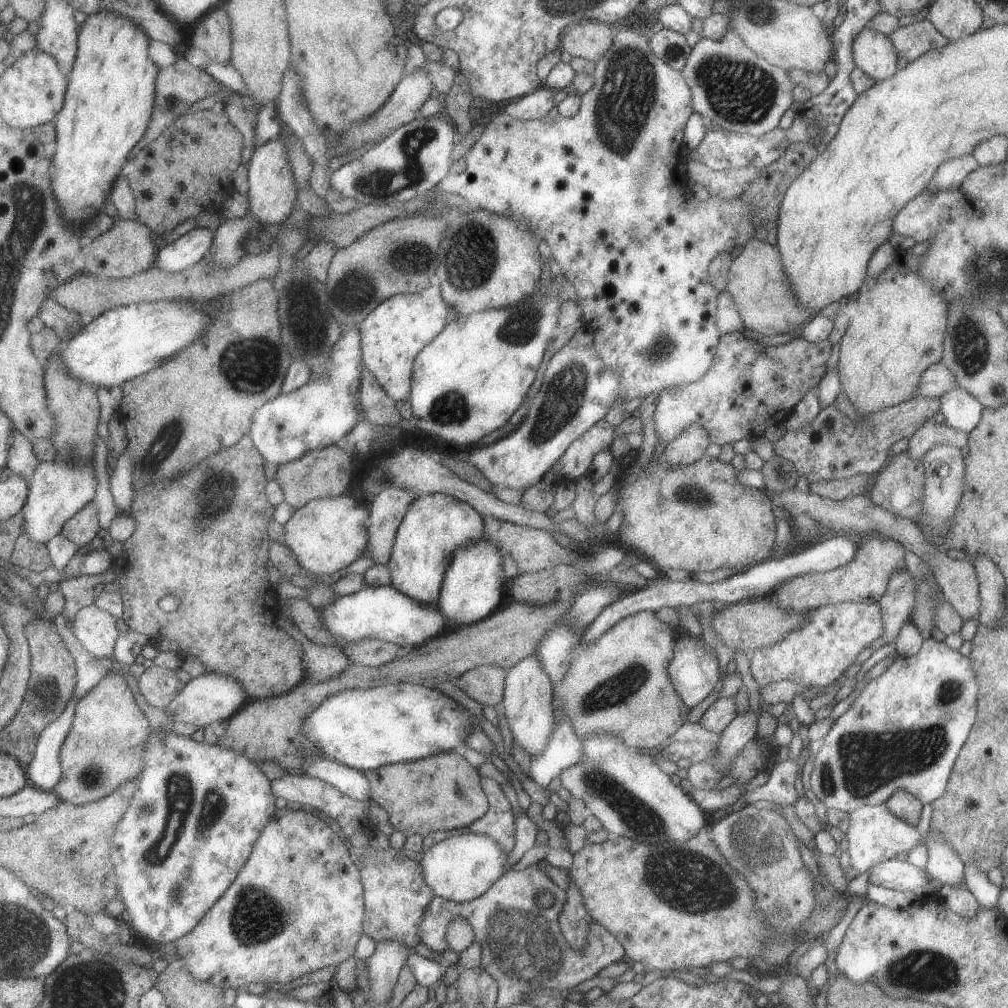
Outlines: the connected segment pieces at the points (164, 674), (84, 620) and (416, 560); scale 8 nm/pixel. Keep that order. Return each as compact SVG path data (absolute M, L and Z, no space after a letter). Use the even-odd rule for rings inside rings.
M154 664L144 669L136 682L147 704L158 709L167 708L175 700L177 692L186 686L183 680L179 680L175 670Z
M95 605L87 606L69 616L73 635L91 654L115 661L115 644L121 634L115 616Z
M429 494L415 498L399 528L390 564L393 586L413 600L440 606L441 590L455 552L461 546L477 544L485 532L484 516L471 504L447 494Z

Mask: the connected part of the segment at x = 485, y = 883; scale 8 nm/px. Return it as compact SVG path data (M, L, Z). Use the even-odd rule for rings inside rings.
M468 833L449 838L435 844L427 852L423 851L423 854L421 864L429 887L436 896L459 904L484 896L508 872L509 854L497 840L483 834Z

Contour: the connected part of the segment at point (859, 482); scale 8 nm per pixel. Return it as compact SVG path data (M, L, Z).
M857 475L845 480L811 482L809 492L827 499L844 500L856 495L869 495L873 475Z

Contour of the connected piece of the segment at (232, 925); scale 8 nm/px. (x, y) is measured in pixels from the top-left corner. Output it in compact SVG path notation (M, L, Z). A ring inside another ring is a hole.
M291 808L277 809L272 820L269 820L269 826L265 828L261 838L255 844L253 856L249 858L249 862L245 864L245 868L239 872L237 880L233 882L233 886L213 909L193 928L193 932L185 934L185 937L174 943L175 950L179 955L178 959L182 960L189 969L189 972L201 980L217 986L218 988L242 989L249 984L263 983L270 987L280 987L285 984L297 980L303 974L309 974L316 970L327 968L327 966L338 966L341 962L345 962L348 958L353 957L357 950L357 942L364 935L364 923L366 914L366 890L360 869L357 867L352 858L352 852L345 846L343 838L325 822L321 820L317 814L305 812L305 810L291 810Z

